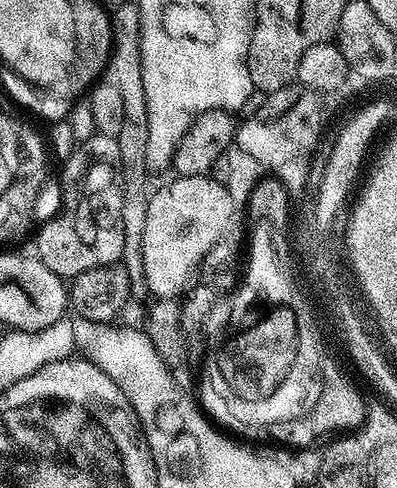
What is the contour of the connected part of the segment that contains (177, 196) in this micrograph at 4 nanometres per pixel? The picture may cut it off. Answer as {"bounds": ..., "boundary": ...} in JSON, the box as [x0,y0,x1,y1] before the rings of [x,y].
{"bounds":[143,174,231,297],"boundary":[[[206,174],[175,177],[168,187],[156,190],[149,201],[149,214],[145,216],[145,233],[143,234],[143,283],[155,297],[175,297],[188,286],[187,278],[195,271],[195,266],[206,255],[213,252],[213,243],[217,241],[228,224],[231,212],[231,199],[223,195],[222,182],[211,179]]]}

